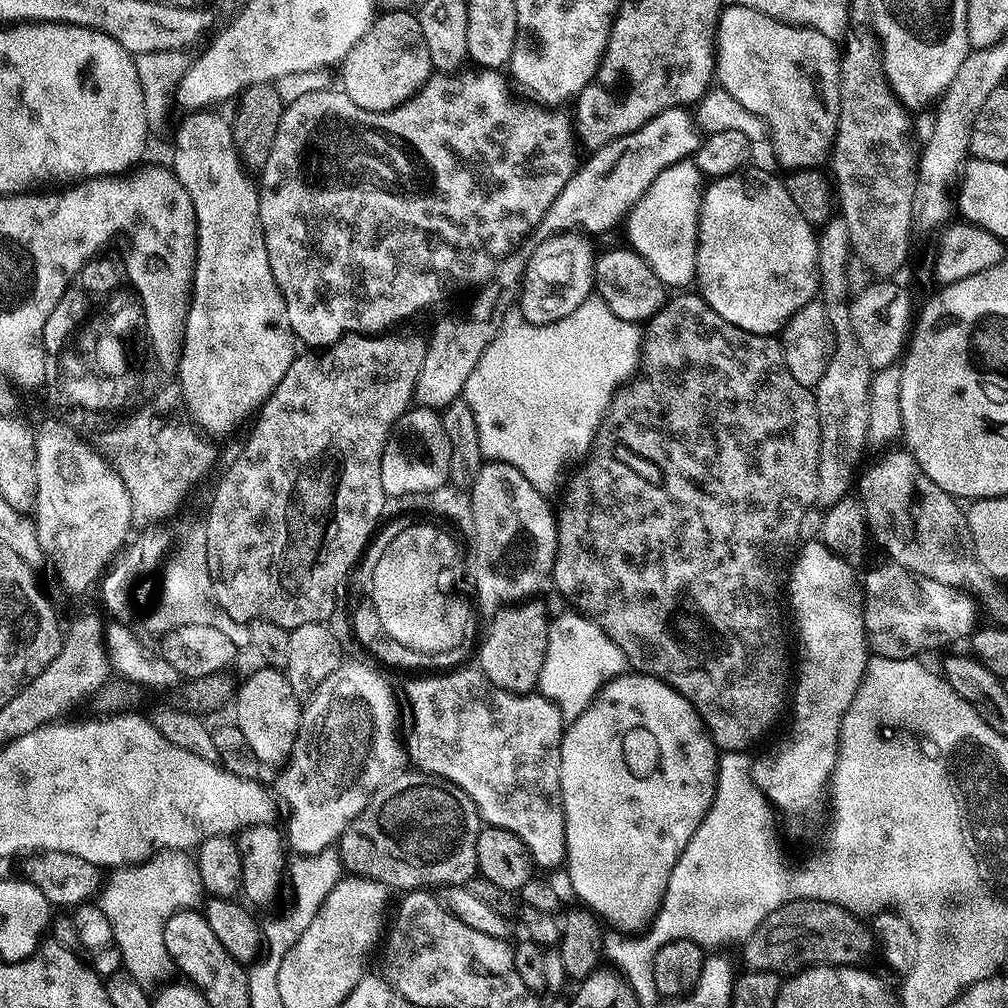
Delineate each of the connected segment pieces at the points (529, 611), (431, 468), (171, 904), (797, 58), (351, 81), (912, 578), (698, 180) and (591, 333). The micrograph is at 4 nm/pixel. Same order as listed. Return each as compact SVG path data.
M521 602L506 608L491 617L488 637L478 644L480 661L478 667L489 682L507 692L532 694L537 691L542 674L542 662L546 658L548 625L550 615L540 602Z
M413 406L392 429L382 454L382 490L385 497L438 490L449 483L450 438L446 438L439 411Z
M161 850L113 876L116 877L109 884L107 881L101 887L98 906L112 927L112 938L120 951L123 971L144 984L159 985L174 972L164 945L164 927L173 914L183 908L196 908L201 903L200 896L205 895L198 866L187 851Z
M736 2L736 4L730 5L729 8L727 5L720 13L720 22L716 26L714 35L715 79L718 81L719 87L730 93L742 106L746 106L746 110L750 110L760 117L769 133L772 131L772 148L776 151L777 162L784 167L784 170L795 170L798 168L819 169L821 167L820 163L823 160L825 163L833 151L836 142L836 127L840 122L840 58L842 55L841 49L839 47L836 49L836 42L833 37L822 34L818 30L775 20L773 16L762 14L758 10L746 6L743 2Z
M388 10L377 15L370 30L366 30L364 37L354 46L354 50L350 50L350 54L346 54L338 71L340 71L338 80L344 83L341 84L343 92L358 106L362 106L362 110L389 112L402 106L414 94L418 94L418 90L422 90L424 83L434 74L430 62L430 50L426 50L426 38L422 38L419 15L408 10Z
M884 562L868 577L862 580L862 611L864 613L864 633L868 635L868 647L875 655L910 660L919 657L919 652L928 652L931 648L944 648L947 644L967 641L978 627L978 604L972 596L953 588L951 583L943 584L934 578L918 576L915 572L891 562Z
M691 159L666 166L642 194L626 217L627 247L639 254L669 289L684 290L696 278L696 235L700 229L700 202L704 198L706 177Z
M596 294L584 300L582 306L578 306L578 310L566 314L566 318L553 320L550 324L531 324L530 321L524 319L523 315L514 315L509 315L504 323L499 325L499 332L486 346L482 358L478 358L478 366L474 366L474 374L470 374L470 378L466 382L462 399L470 406L470 410L474 410L474 422L478 426L478 446L481 457L488 462L514 466L514 470L521 472L526 478L526 482L530 482L530 486L534 486L534 490L551 494L559 486L560 479L562 479L561 484L565 479L564 467L578 456L580 458L587 457L592 442L596 439L596 432L603 424L604 417L609 406L612 405L616 393L620 391L622 386L628 384L629 380L637 373L640 366L642 328L639 323L618 318L618 314L614 314L614 310L610 310L610 306Z

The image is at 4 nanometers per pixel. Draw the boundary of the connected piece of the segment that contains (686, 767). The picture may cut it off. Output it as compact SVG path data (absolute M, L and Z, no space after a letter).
M643 674L615 676L600 689L600 695L592 701L591 706L577 720L571 721L565 727L560 747L560 797L564 807L564 825L566 826L568 880L572 883L577 898L586 907L593 908L601 916L596 915L601 921L609 920L613 929L625 934L639 934L651 924L664 901L666 886L670 882L670 874L674 870L674 866L680 861L680 856L686 850L690 838L694 838L702 818L706 818L706 814L710 810L712 799L716 793L717 763L717 746L709 736L703 722L700 721L696 707L683 694L675 692L665 680L659 680L657 676Z

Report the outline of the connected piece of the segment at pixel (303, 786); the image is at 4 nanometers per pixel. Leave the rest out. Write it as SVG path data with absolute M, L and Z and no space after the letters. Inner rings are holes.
M341 663L338 670L334 670L334 674L330 674L330 678L326 678L326 682L322 682L322 686L318 686L318 690L314 690L314 694L309 696L303 705L300 713L300 725L298 726L298 734L296 741L292 747L292 753L289 754L286 763L279 769L280 777L274 783L274 792L278 797L279 803L288 807L288 832L286 828L286 844L289 849L293 848L296 856L309 856L310 854L318 854L322 850L333 847L339 841L340 835L350 826L350 822L354 822L354 818L358 818L358 814L362 814L362 810L370 802L370 798L378 789L380 789L391 776L398 775L399 772L405 771L406 768L406 748L402 743L402 736L396 733L396 723L400 720L400 712L396 709L396 696L392 693L392 688L371 668L368 664L348 664Z

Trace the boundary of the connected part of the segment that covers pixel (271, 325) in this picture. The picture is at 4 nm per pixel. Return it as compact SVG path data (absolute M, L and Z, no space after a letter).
M201 110L185 115L176 132L176 149L172 152L170 167L182 182L186 194L190 194L196 215L196 269L184 323L178 387L196 427L209 437L217 438L234 431L248 415L249 419L259 409L278 382L282 382L282 374L290 370L298 348L266 254L258 214L260 189L257 181L248 177L250 172L236 149L231 123L214 113Z

